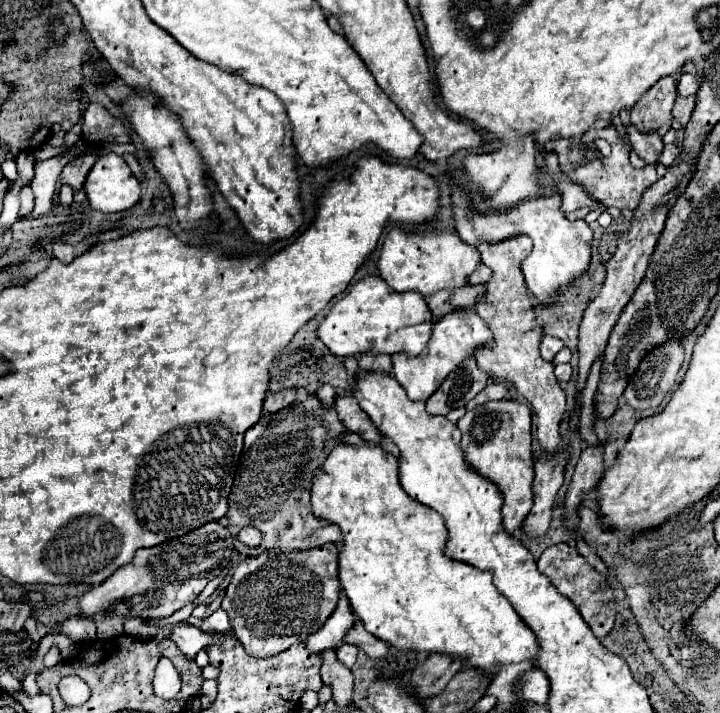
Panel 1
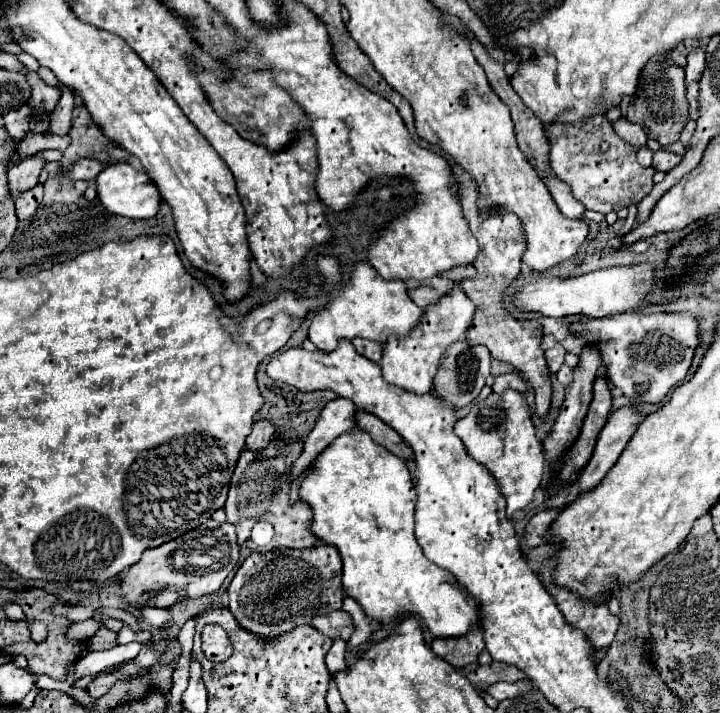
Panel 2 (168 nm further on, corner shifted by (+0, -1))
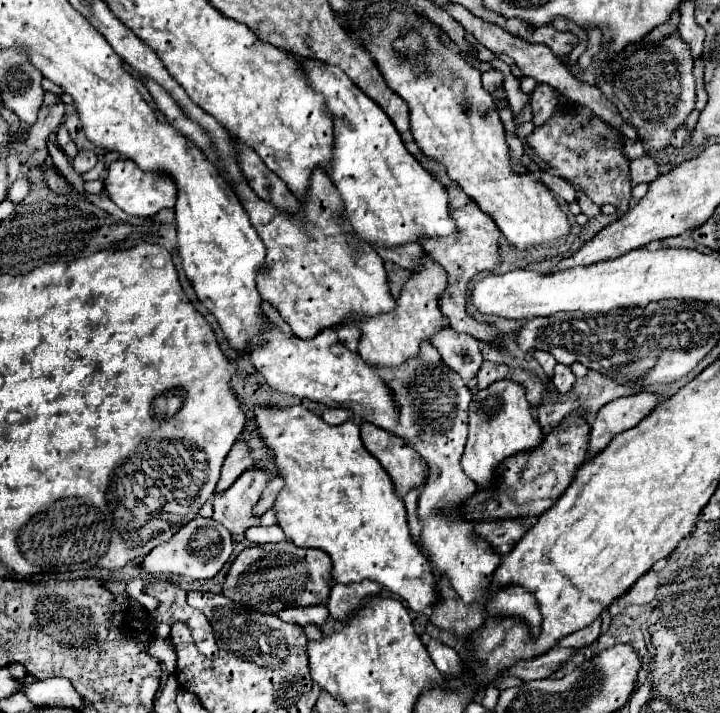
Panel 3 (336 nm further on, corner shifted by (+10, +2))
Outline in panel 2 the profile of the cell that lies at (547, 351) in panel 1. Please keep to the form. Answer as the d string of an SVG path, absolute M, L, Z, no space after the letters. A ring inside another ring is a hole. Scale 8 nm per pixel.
M556 343L552 349L548 349L546 351L546 361L548 361L548 369L552 371L552 373L558 373L558 369L560 369L560 365L564 363L564 355L566 355L566 349L560 345L560 343Z

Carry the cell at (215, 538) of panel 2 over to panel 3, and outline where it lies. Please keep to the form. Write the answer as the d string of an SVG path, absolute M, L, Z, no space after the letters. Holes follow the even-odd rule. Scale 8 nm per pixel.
M196 516L190 524L182 526L172 540L156 546L144 560L142 560L142 568L154 574L178 574L178 576L186 576L190 580L208 580L214 578L220 568L228 562L232 554L232 538L230 532L222 526L218 526L218 522L214 522L212 518L202 518Z

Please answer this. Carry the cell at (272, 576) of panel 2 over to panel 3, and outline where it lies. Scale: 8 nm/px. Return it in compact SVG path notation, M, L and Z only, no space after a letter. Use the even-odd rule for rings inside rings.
M286 540L242 550L230 566L222 594L250 610L274 614L286 606L324 604L330 594L328 578L330 558L326 552L314 548L298 548Z

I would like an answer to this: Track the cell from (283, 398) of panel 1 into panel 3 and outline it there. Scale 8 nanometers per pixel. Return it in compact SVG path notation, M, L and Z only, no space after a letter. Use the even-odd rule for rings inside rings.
M236 442L222 464L222 474L216 484L216 492L228 490L236 482L236 478L250 468L252 468L252 454L248 446L244 442Z

